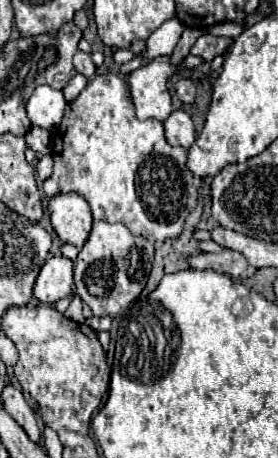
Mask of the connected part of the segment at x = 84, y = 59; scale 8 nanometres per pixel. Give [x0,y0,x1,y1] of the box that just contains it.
[73,51,95,77]

